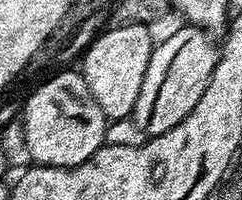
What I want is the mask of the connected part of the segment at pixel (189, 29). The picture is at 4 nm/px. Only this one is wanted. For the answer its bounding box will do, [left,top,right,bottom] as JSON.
[132,23,218,137]

